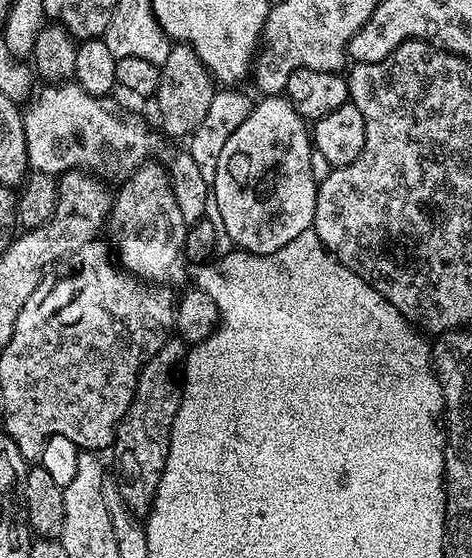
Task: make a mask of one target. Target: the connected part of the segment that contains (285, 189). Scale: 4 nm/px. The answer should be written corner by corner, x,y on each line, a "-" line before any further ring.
284,95
265,96
252,105
252,112
227,140
215,167
211,200
222,215
231,242
240,251
256,256
275,254
303,230
313,227
317,205
317,182
311,174
311,156
315,151
306,121
292,108

